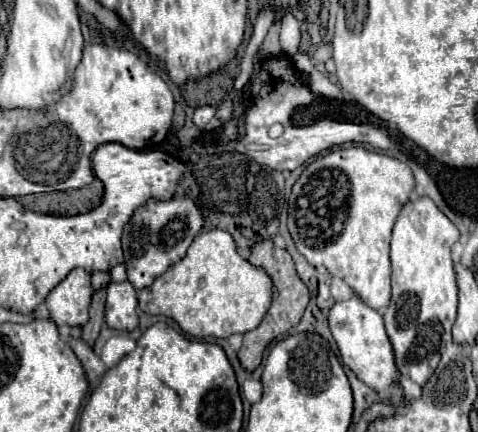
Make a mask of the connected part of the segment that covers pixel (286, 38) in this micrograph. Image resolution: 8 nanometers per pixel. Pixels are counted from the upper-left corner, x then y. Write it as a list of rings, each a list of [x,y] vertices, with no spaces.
[[[293,16],[283,18],[281,28],[281,48],[285,54],[295,56],[299,52],[299,40],[301,40],[301,24]]]

